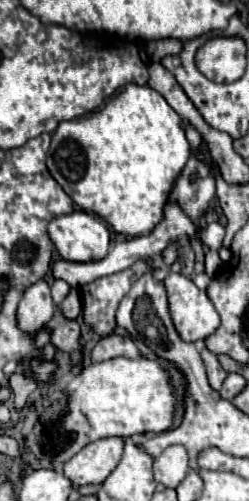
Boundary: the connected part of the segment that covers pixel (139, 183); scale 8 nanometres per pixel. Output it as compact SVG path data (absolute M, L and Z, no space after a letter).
M126 85L98 109L70 121L62 121L52 133L48 151L48 171L72 201L84 211L102 217L116 233L138 237L150 233L162 221L162 209L170 197L174 181L182 173L190 145L184 135L184 121L166 99L148 85Z

